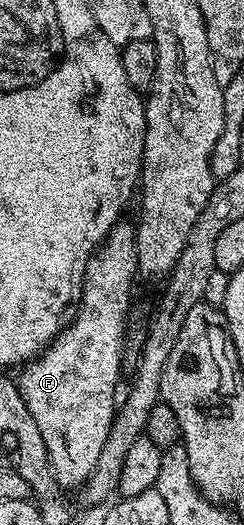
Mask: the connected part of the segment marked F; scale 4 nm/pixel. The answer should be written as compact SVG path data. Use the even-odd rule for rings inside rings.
M121 220L108 234L104 245L88 261L88 268L84 271L84 290L70 321L44 349L43 354L19 371L18 385L26 400L26 408L30 408L42 432L42 440L46 440L46 452L50 452L50 464L54 464L60 487L80 488L87 483L88 477L94 472L94 464L98 464L102 444L106 444L106 436L110 436L118 405L116 385L120 382L120 353L124 350L124 317L128 314L128 297L132 294L132 281L135 278L138 278L136 227L131 221Z

